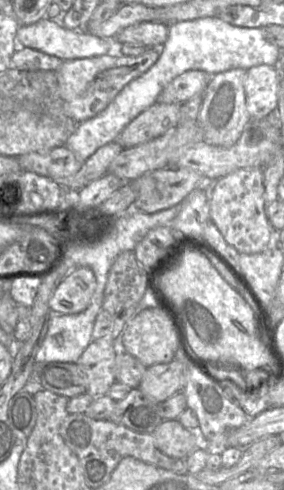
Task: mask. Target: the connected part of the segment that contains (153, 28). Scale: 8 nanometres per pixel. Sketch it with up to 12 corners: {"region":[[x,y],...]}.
{"region":[[141,22],[121,30],[121,44],[160,48],[169,24]]}

